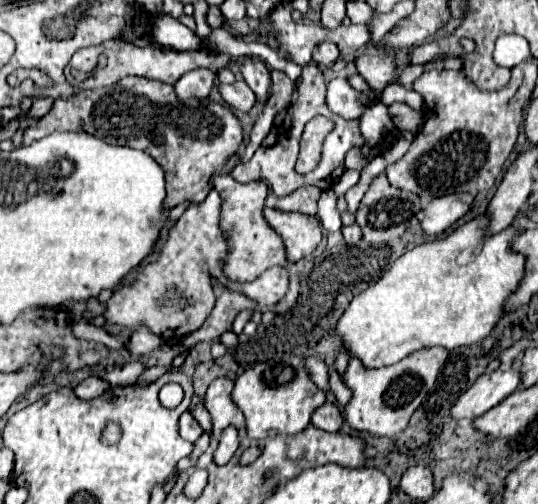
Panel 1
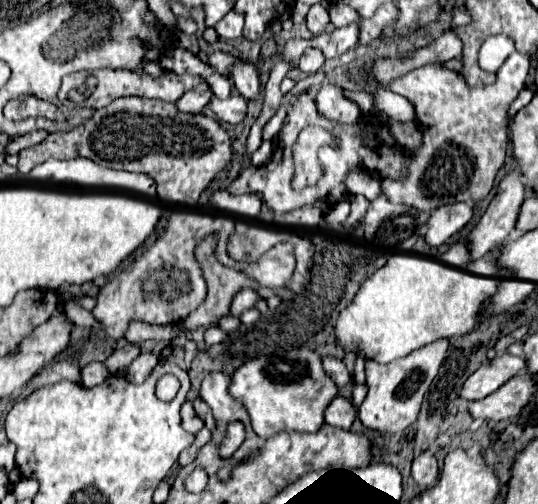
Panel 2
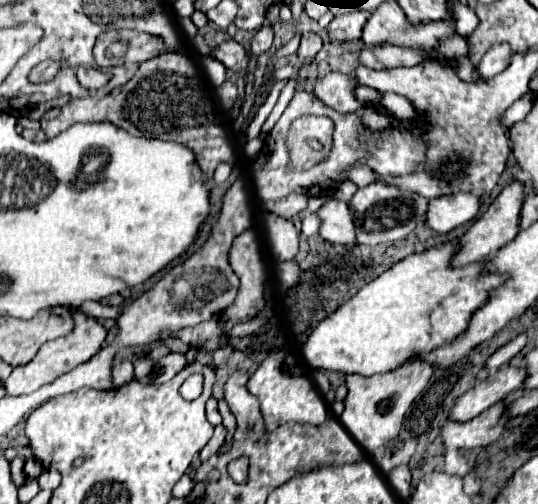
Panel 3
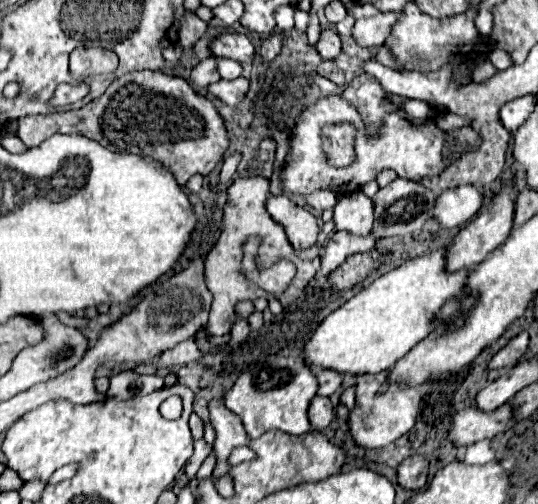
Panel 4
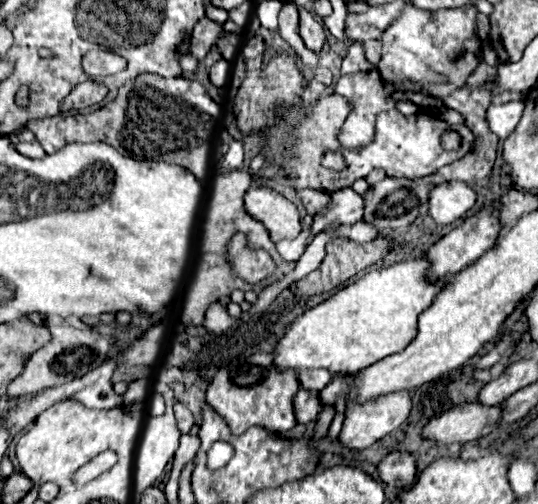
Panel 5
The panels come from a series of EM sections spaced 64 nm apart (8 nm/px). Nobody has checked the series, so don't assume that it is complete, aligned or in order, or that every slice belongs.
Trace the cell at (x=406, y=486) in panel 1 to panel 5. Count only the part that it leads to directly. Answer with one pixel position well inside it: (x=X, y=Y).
(x=399, y=470)

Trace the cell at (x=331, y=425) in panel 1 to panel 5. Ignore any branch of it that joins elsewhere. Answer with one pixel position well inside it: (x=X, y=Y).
(x=306, y=405)

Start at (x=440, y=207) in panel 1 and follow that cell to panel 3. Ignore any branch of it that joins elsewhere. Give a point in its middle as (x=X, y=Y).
(x=449, y=211)

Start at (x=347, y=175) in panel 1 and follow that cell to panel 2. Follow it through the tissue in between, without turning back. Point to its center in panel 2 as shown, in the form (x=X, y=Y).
(x=337, y=216)

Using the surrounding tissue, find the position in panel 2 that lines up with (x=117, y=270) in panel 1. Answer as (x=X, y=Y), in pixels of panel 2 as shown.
(x=114, y=248)

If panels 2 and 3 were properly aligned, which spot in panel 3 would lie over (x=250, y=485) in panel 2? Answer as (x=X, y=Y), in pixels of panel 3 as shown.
(x=257, y=477)

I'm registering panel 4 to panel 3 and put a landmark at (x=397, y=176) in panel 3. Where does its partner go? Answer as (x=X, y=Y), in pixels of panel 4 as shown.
(x=410, y=173)

